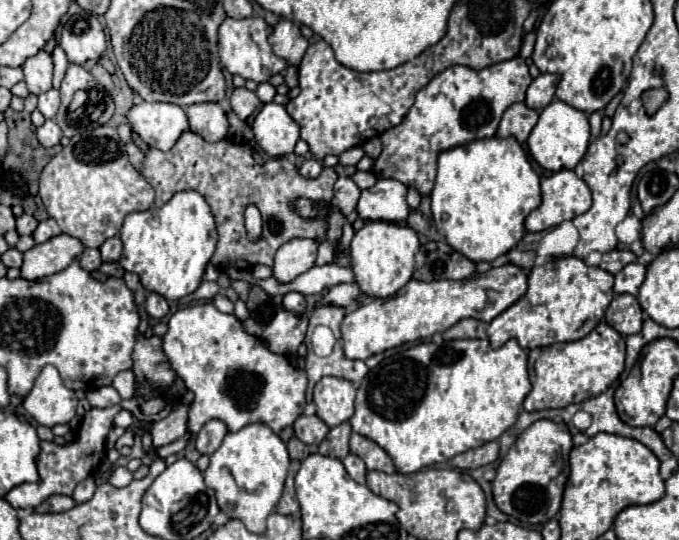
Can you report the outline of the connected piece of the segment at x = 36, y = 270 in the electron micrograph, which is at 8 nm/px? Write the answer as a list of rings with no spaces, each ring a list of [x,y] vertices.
[[[60,234],[44,244],[36,244],[28,252],[24,252],[20,278],[38,280],[62,272],[74,258],[82,254],[82,250],[84,250],[82,242],[68,234]]]

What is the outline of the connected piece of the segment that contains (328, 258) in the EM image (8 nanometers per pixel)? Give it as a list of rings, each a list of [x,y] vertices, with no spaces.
[[[322,242],[318,246],[318,258],[316,258],[316,264],[318,266],[324,266],[324,264],[332,264],[334,260],[334,254],[332,254],[332,244],[330,242]]]

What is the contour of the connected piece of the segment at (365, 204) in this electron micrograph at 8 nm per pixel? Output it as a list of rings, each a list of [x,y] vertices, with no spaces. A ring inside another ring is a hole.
[[[378,178],[372,188],[362,190],[356,210],[364,220],[404,222],[410,214],[406,192],[408,188],[402,182],[392,178]]]

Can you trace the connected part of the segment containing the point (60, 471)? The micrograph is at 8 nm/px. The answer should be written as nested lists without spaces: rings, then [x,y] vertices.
[[[108,406],[108,408],[92,408],[86,412],[82,418],[82,426],[78,432],[78,438],[70,444],[54,444],[54,442],[42,442],[42,452],[38,456],[37,466],[40,467],[40,482],[34,484],[20,484],[14,490],[6,494],[6,500],[16,508],[16,510],[32,510],[40,506],[48,496],[52,494],[66,494],[72,496],[76,484],[90,476],[92,468],[96,470],[102,456],[106,454],[104,450],[104,440],[114,426],[114,416],[120,412],[120,406]]]

